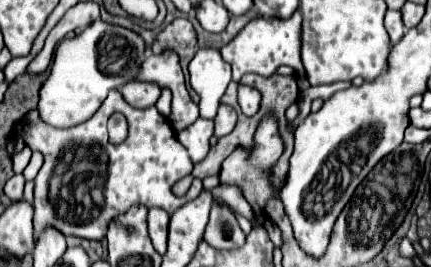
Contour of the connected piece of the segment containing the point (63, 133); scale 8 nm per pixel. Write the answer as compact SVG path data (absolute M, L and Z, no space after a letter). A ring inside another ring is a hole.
M117 90L109 92L101 108L87 122L71 128L55 128L37 120L29 126L21 126L19 134L25 146L39 150L45 156L45 164L35 178L35 234L47 224L55 224L55 228L67 236L101 240L105 238L113 216L127 212L131 204L143 204L147 208L157 206L173 214L203 190L203 182L195 178L185 196L177 198L171 192L171 186L193 170L187 150L175 138L169 120L161 116L155 106L137 110L129 106ZM113 112L123 112L129 124L129 134L121 144L111 144L107 138L107 120ZM63 154L71 156L71 168L57 174L55 168Z

